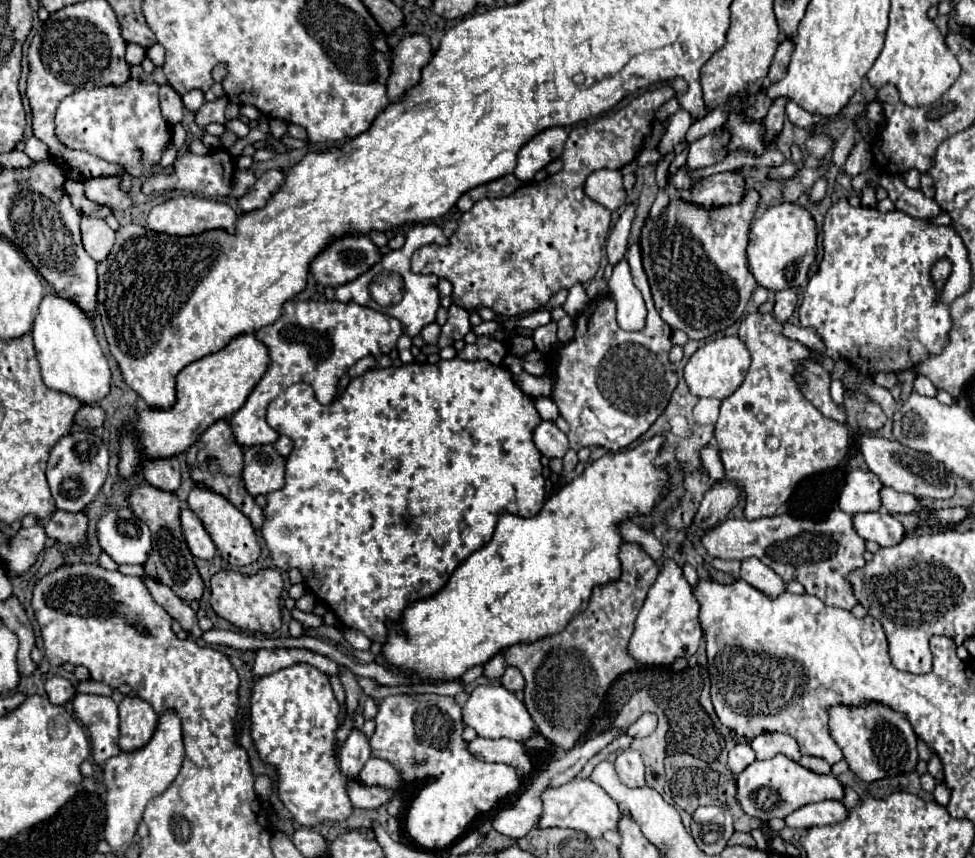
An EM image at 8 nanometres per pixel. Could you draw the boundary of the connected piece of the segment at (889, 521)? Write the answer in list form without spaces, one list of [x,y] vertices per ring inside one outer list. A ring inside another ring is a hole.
[[[885,510],[855,514],[853,528],[863,540],[873,540],[879,546],[893,546],[905,538],[903,524]]]

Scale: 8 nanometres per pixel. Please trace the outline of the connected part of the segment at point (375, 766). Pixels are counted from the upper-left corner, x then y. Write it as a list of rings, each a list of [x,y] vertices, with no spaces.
[[[371,758],[357,776],[357,780],[363,782],[365,786],[389,786],[395,790],[403,786],[403,780],[401,776],[397,776],[397,770],[387,760],[381,758]]]

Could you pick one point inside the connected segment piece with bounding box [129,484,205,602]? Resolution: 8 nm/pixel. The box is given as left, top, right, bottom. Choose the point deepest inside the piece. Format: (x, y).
(170, 562)

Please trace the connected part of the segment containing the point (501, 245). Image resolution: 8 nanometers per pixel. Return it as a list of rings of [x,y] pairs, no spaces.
[[[671,86],[657,88],[657,90],[651,90],[651,92],[645,92],[645,94],[637,96],[637,98],[633,98],[625,108],[621,108],[621,110],[609,114],[609,116],[597,118],[597,120],[593,120],[593,122],[589,122],[589,124],[575,126],[575,128],[569,132],[567,142],[587,142],[587,150],[577,150],[577,148],[565,150],[565,152],[563,152],[563,168],[561,168],[557,174],[547,176],[547,178],[541,180],[539,184],[535,184],[535,182],[525,182],[525,184],[521,184],[513,194],[509,194],[509,196],[505,196],[505,198],[483,198],[483,200],[477,200],[477,202],[473,204],[473,208],[471,208],[469,212],[465,212],[465,214],[459,218],[457,232],[449,238],[449,246],[439,246],[439,244],[421,246],[419,250],[415,250],[415,254],[413,254],[413,258],[411,258],[411,270],[413,270],[415,274],[435,274],[435,276],[439,276],[439,278],[447,278],[447,280],[453,284],[453,294],[451,294],[451,298],[453,298],[453,302],[455,302],[457,306],[461,306],[461,308],[465,308],[465,310],[475,310],[475,308],[481,308],[481,306],[483,306],[483,308],[493,310],[497,316],[517,316],[517,314],[525,314],[525,312],[535,312],[535,310],[543,308],[543,306],[549,302],[549,298],[551,298],[553,294],[557,294],[561,288],[567,288],[567,290],[569,290],[569,288],[571,288],[573,284],[577,284],[577,282],[581,282],[581,284],[591,282],[591,280],[595,278],[597,270],[599,270],[601,250],[603,250],[603,244],[605,244],[605,238],[607,238],[609,226],[611,226],[611,212],[609,212],[605,206],[601,206],[599,202],[595,202],[595,200],[591,200],[591,198],[585,196],[585,192],[583,192],[585,180],[587,180],[587,176],[589,176],[591,172],[595,172],[595,170],[601,170],[601,168],[621,170],[625,164],[633,162],[635,156],[639,154],[641,146],[643,146],[645,136],[651,132],[651,124],[653,124],[653,120],[655,120],[657,110],[659,110],[667,100],[671,100],[673,96],[675,96],[675,90],[673,90]]]

